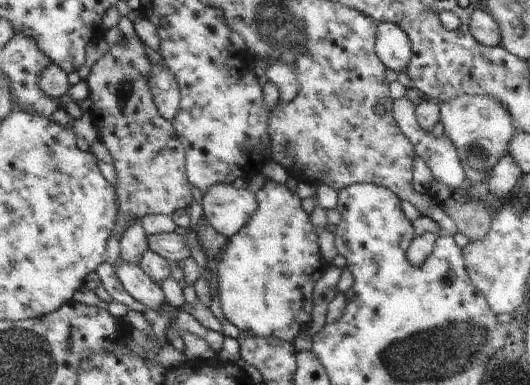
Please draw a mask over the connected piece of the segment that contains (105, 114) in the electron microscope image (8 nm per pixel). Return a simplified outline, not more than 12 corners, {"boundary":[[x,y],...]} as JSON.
{"boundary":[[135,22],[89,72],[119,172],[115,238],[193,204],[187,146]]}

